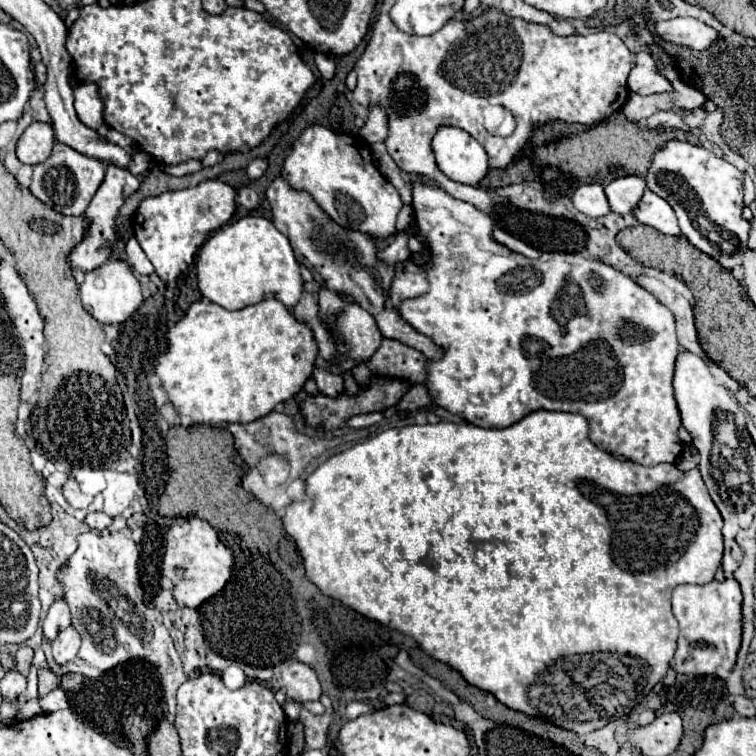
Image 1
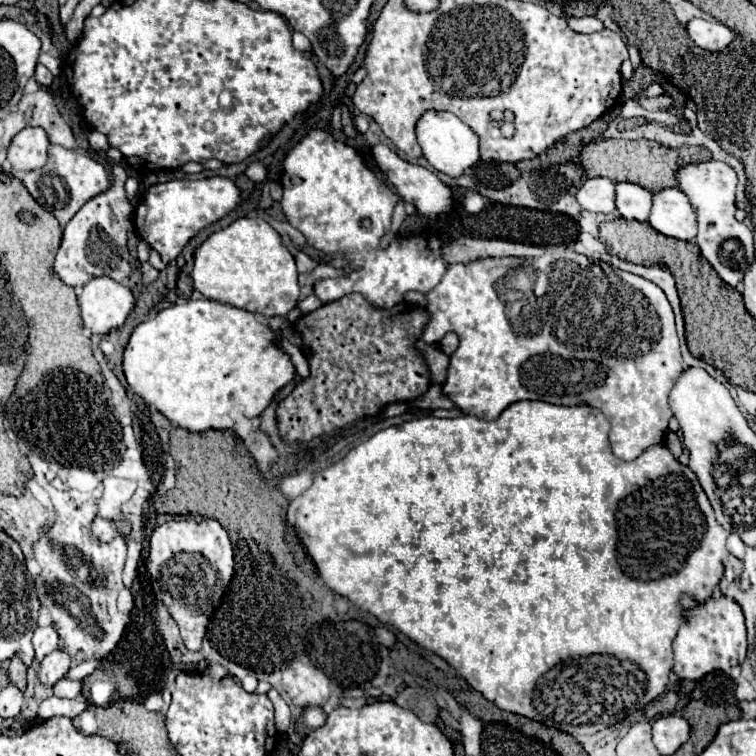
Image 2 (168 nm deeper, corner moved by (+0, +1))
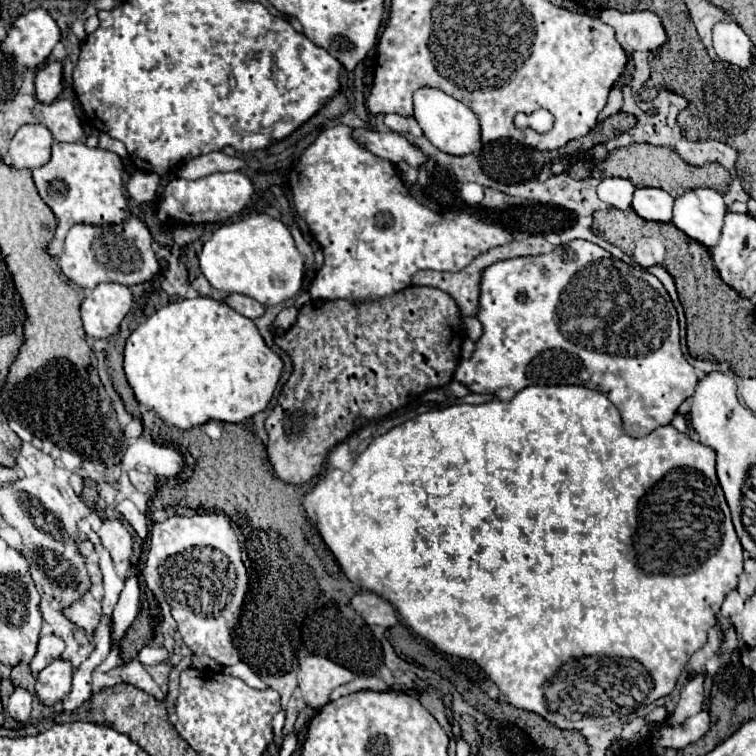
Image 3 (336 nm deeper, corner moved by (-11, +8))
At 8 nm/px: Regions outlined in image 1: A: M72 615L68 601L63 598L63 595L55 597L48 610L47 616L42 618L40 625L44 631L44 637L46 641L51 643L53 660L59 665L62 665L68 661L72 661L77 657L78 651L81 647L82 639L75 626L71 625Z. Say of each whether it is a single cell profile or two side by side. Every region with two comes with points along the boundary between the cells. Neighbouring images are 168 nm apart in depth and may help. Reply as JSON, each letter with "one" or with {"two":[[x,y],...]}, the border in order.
{"A":{"two":[[71,625],[67,625],[61,630],[51,643]]}}

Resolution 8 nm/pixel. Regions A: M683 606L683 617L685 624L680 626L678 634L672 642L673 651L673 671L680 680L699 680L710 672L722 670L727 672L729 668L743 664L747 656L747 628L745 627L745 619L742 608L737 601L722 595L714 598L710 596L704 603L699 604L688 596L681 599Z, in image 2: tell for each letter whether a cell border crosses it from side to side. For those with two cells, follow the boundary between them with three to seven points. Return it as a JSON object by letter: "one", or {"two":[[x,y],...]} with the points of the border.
{"A":"one"}

